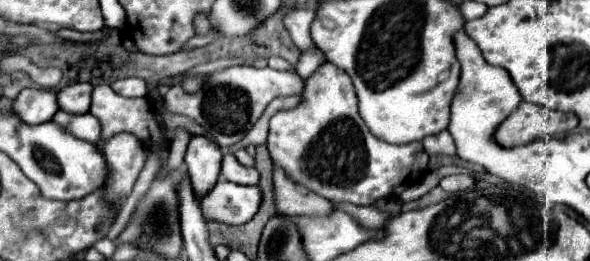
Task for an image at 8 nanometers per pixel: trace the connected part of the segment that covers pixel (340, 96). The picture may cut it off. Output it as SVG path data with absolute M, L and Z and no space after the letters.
M332 63L320 65L308 79L302 91L304 101L292 111L280 111L270 119L268 151L280 169L288 173L292 181L304 185L308 191L332 201L332 203L354 203L372 205L380 197L398 197L406 187L416 183L428 171L428 153L420 141L392 145L374 137L362 117L358 115L358 99L350 77Z

